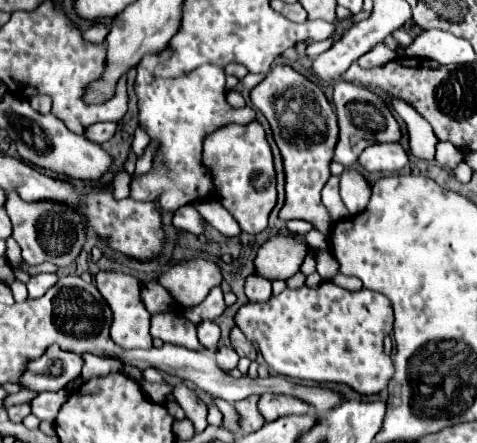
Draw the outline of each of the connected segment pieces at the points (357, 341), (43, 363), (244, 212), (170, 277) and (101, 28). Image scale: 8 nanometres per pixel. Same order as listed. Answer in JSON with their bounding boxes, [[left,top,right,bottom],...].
[[234,281,394,397],[20,345,82,391],[204,121,276,233],[158,259,222,307],[84,23,108,43]]

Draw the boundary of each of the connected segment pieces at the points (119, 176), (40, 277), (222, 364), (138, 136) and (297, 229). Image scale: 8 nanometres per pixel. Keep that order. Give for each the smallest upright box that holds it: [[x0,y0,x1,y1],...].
[[112,168,131,199],[26,274,58,299],[216,345,240,371],[132,129,150,155],[285,220,314,235]]

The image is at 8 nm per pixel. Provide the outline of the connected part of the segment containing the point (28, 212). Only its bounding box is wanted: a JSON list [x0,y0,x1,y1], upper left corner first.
[4,191,86,267]

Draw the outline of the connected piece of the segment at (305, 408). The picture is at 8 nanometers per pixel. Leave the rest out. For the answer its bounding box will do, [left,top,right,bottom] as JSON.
[258,393,310,421]

